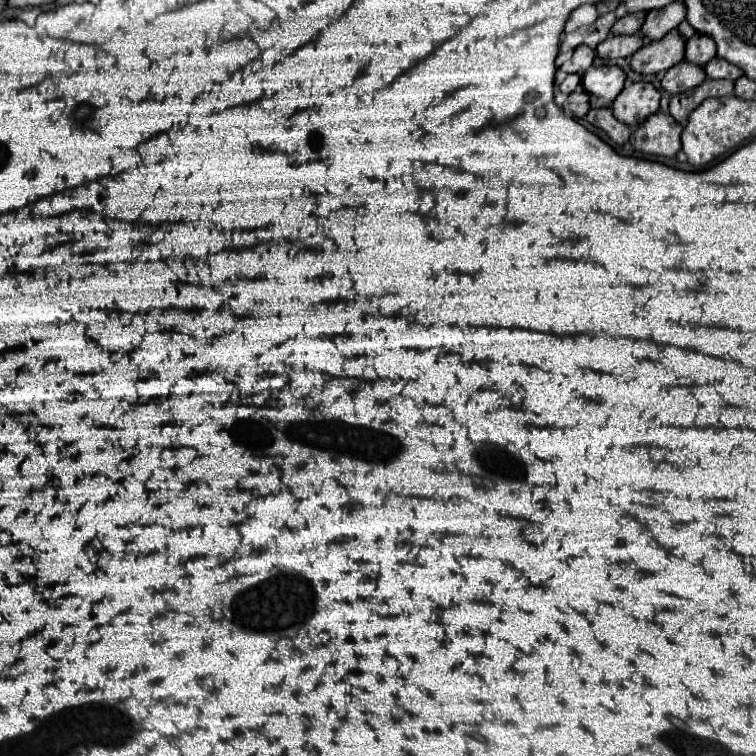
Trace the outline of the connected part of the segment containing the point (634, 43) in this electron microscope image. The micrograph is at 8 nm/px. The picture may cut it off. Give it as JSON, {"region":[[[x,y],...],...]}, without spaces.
{"region":[[[608,34],[608,38],[596,48],[596,54],[600,58],[620,58],[620,56],[630,56],[634,54],[640,46],[644,44],[642,34],[630,34],[630,36],[618,36],[618,34]]]}

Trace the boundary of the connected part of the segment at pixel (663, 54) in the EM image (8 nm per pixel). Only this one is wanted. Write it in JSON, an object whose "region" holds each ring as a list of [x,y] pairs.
{"region":[[[670,30],[664,38],[644,44],[632,56],[632,68],[642,74],[658,74],[684,60],[686,38],[678,30]]]}

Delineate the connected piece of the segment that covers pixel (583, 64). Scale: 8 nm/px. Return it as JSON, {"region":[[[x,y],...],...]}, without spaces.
{"region":[[[578,46],[578,48],[574,50],[574,56],[572,56],[568,62],[564,62],[560,68],[562,68],[564,72],[568,72],[568,74],[572,74],[572,72],[582,74],[582,72],[586,72],[586,70],[592,66],[594,56],[596,56],[596,54],[594,54],[592,48],[588,48],[588,46]]]}

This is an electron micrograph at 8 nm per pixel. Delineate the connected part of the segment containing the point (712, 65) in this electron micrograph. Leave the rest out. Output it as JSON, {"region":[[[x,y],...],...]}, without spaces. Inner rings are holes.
{"region":[[[714,56],[712,58],[712,62],[708,62],[706,66],[704,66],[704,70],[706,70],[706,74],[710,76],[710,78],[726,78],[726,80],[738,80],[740,76],[742,76],[742,70],[738,68],[738,66],[734,66],[734,64],[730,64],[728,60],[724,60],[724,58],[720,58],[720,56]]]}

